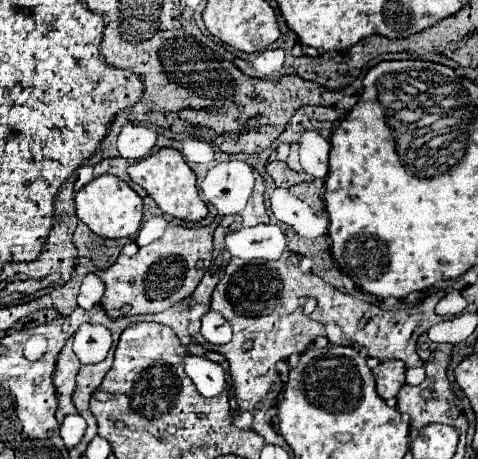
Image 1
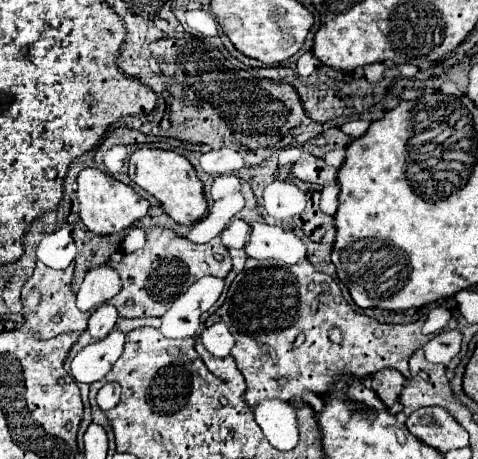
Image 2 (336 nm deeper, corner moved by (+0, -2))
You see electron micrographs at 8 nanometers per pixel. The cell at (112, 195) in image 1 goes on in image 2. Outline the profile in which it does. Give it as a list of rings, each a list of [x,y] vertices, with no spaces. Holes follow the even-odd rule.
[[[84,168],[78,178],[78,200],[80,200],[80,220],[86,224],[88,230],[94,234],[114,234],[130,228],[136,220],[146,216],[150,204],[142,196],[134,192],[132,186],[112,178],[110,174],[96,170],[96,168]]]

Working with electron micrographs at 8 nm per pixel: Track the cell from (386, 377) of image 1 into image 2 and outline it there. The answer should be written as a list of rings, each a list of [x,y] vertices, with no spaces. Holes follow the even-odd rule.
[[[384,368],[384,370],[376,372],[376,374],[370,378],[370,388],[372,388],[372,390],[380,396],[380,400],[390,408],[390,406],[398,400],[400,392],[402,392],[402,388],[404,388],[404,382],[406,382],[406,378],[404,378],[398,370],[394,370],[394,368]]]

